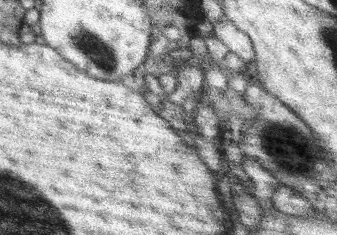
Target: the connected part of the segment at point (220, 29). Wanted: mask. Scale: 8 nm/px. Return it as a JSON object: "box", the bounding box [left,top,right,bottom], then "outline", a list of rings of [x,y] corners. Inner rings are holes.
{"box":[213,17,254,70],"outline":[[[222,17],[219,22],[213,23],[215,38],[218,38],[223,44],[229,48],[229,52],[235,53],[239,58],[242,58],[248,69],[253,70],[254,66],[254,48],[252,40],[239,30],[229,19]]]}

